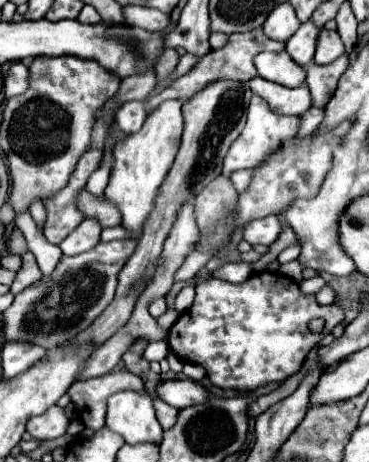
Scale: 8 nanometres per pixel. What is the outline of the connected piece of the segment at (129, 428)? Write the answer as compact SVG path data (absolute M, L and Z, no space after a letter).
M118 391L108 399L108 413L106 413L106 425L122 435L126 443L160 443L162 441L162 427L156 419L152 397L146 391Z

